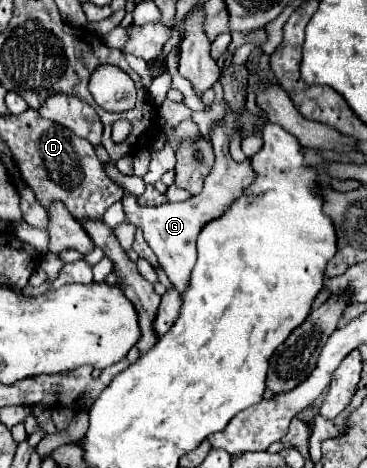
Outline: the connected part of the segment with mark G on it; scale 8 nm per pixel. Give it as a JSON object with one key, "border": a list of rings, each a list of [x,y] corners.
{"border":[[[244,109],[244,117],[238,117],[232,111],[228,111],[224,123],[216,125],[212,129],[210,143],[214,147],[216,161],[210,169],[210,175],[206,177],[202,193],[186,199],[184,203],[164,203],[160,207],[142,207],[142,205],[136,203],[134,195],[128,195],[128,197],[122,199],[126,219],[144,231],[146,243],[156,253],[160,267],[168,275],[170,283],[180,291],[180,295],[184,295],[186,287],[190,285],[190,271],[196,263],[196,237],[198,237],[198,233],[202,231],[202,227],[206,223],[210,223],[212,219],[218,219],[226,209],[230,209],[230,203],[234,203],[234,199],[238,199],[246,191],[250,181],[254,181],[251,163],[247,162],[247,167],[236,167],[236,161],[230,157],[230,151],[228,151],[230,135],[236,131],[238,121],[242,125],[242,135],[248,135],[254,123],[260,123],[260,125],[266,123],[266,119],[254,117],[246,109]]]}

